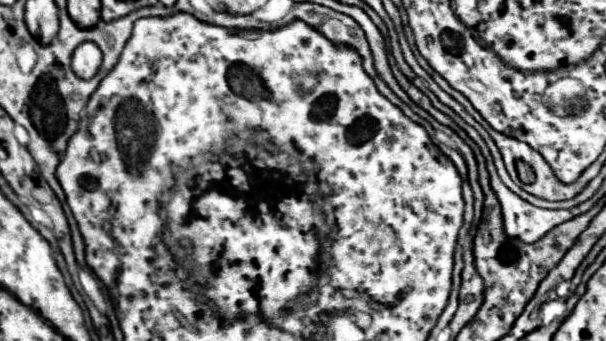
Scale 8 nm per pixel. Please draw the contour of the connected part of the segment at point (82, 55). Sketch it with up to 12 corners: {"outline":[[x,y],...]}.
{"outline":[[83,42],[73,52],[71,70],[91,80],[101,66],[101,50]]}

